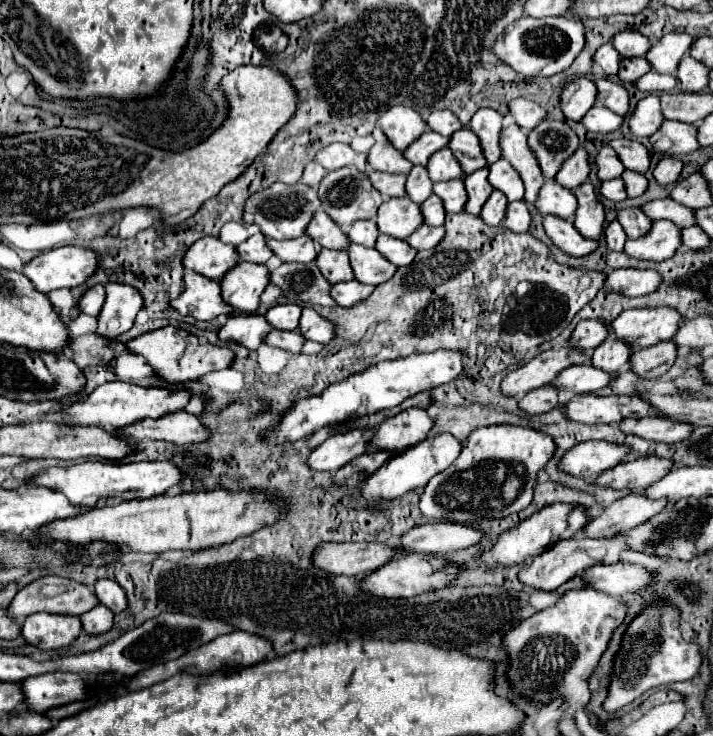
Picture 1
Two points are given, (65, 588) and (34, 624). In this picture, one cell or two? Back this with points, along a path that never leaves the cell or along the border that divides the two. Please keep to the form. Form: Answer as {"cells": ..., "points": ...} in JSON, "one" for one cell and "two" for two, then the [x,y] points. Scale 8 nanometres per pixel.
{"cells":"two","points":[[21,623],[24,622],[24,620],[27,617],[29,617],[29,615],[33,615],[33,613],[45,612],[52,614],[80,616]]}

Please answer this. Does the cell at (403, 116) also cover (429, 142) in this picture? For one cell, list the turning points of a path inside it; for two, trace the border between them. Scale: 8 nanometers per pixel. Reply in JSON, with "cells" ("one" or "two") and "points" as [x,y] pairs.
{"cells":"two","points":[[404,152],[405,149],[407,149],[407,147],[411,143],[417,141],[417,139],[421,137],[421,135],[425,133],[425,131],[428,130]]}

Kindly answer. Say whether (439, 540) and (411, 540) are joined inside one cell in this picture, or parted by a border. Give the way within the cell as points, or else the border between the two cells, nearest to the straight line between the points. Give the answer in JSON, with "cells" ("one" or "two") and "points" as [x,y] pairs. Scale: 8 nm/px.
{"cells":"one","points":[[429,532]]}

